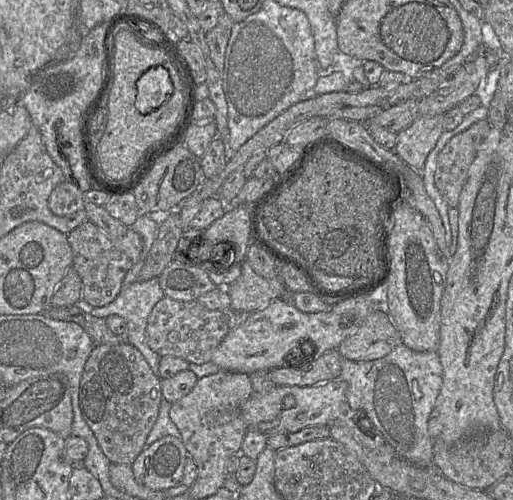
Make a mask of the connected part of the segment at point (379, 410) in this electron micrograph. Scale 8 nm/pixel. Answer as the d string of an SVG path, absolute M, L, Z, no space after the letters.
M402 343L379 359L356 362L341 356L340 362L339 378L348 384L346 401L350 408L369 420L399 457L421 468L436 467L434 439L428 433L428 419L443 381L437 351L417 352Z

